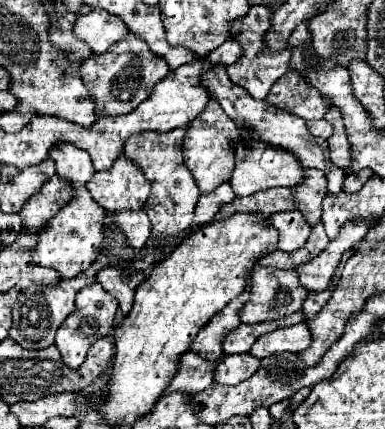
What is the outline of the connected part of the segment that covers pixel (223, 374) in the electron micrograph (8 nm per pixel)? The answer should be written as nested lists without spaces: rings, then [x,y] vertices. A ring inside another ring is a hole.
[[[249,353],[243,355],[227,355],[223,357],[223,361],[219,363],[217,371],[215,371],[215,381],[219,385],[239,385],[239,381],[245,381],[247,377],[251,377],[257,369],[259,369],[261,361],[251,357]]]

